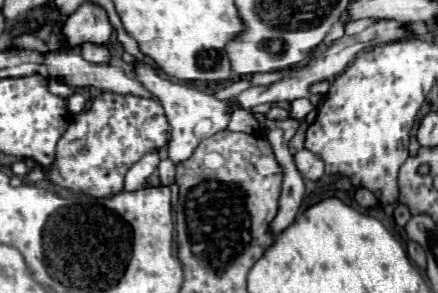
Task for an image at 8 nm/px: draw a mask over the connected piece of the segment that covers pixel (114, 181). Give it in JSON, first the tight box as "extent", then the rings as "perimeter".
{"extent":[28,92,168,198],"perimeter":[[[102,92],[92,100],[92,106],[88,112],[74,114],[66,132],[58,140],[56,146],[56,158],[54,164],[50,166],[50,172],[46,174],[44,168],[34,168],[28,172],[28,182],[40,182],[42,178],[50,178],[54,184],[68,188],[72,192],[82,192],[92,198],[104,198],[104,196],[114,196],[122,192],[124,176],[130,170],[134,162],[138,162],[146,152],[160,150],[168,142],[168,120],[164,114],[164,108],[160,106],[158,100],[154,98],[140,98],[132,94],[112,94],[112,92]]]}

